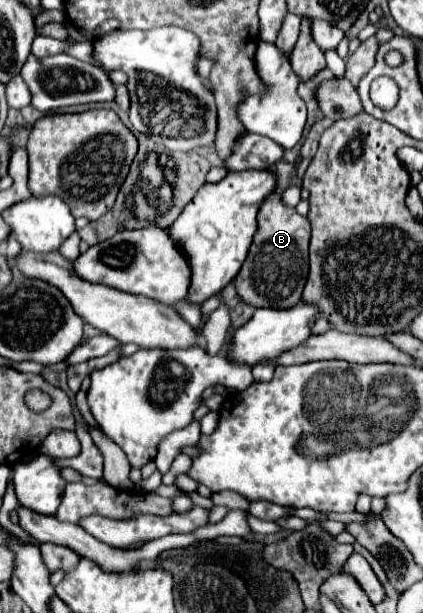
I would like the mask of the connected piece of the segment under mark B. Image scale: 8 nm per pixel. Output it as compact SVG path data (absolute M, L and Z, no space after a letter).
M278 193L268 195L258 213L258 231L254 235L254 243L240 273L236 275L236 291L240 297L254 307L272 309L288 309L300 303L308 277L308 241L308 219L298 215L296 209L286 207Z

